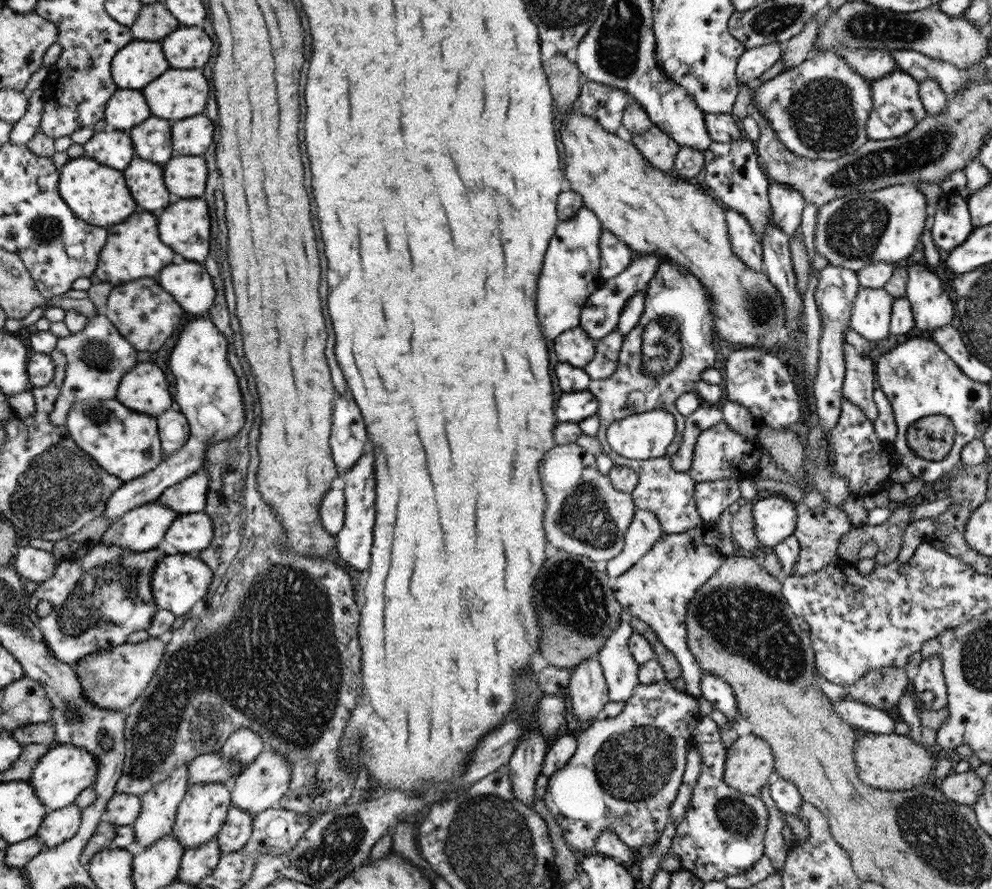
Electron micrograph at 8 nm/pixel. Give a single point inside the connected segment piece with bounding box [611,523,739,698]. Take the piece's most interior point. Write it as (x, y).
(657, 589)

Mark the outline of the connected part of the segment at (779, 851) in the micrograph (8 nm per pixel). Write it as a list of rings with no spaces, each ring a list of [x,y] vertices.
[[[767,782],[759,792],[759,797],[762,799],[768,811],[768,826],[766,826],[763,843],[765,846],[765,853],[772,861],[774,872],[780,872],[784,868],[787,852],[790,847],[786,845],[784,837],[782,837],[781,832],[785,823],[776,802],[774,802],[770,796],[770,785],[771,782]]]

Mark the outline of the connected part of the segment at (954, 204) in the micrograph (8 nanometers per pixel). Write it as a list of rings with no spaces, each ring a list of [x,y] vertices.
[[[955,192],[944,195],[931,213],[931,235],[942,250],[951,251],[960,246],[975,230],[967,200]]]

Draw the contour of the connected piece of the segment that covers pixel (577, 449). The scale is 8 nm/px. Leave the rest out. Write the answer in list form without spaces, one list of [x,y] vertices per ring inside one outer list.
[[[556,445],[545,454],[541,482],[548,507],[545,513],[546,536],[553,550],[563,550],[593,560],[612,560],[625,548],[625,535],[633,523],[636,505],[630,493],[618,492],[596,468],[596,458],[582,445]]]

